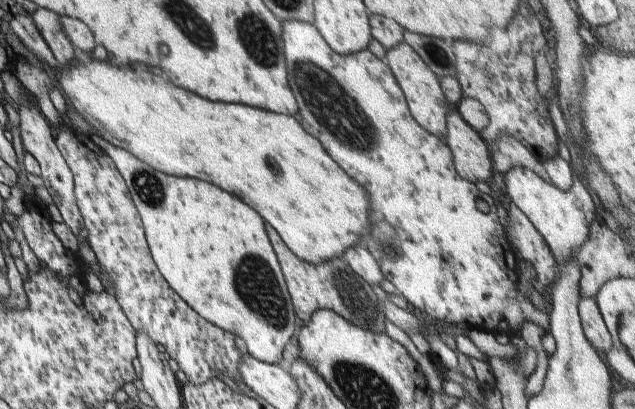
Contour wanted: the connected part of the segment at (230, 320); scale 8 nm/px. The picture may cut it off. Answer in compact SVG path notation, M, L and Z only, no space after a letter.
M98 135L92 140L110 156L124 178L130 198L140 214L152 259L172 291L205 320L244 340L253 358L267 364L283 365L283 353L296 330L297 316L260 214L239 197L210 182L166 176Z

